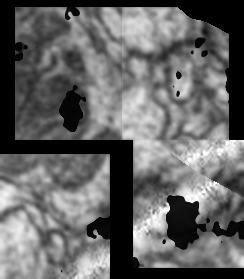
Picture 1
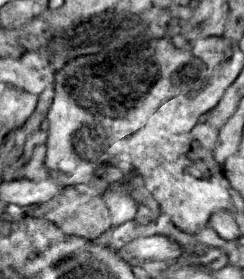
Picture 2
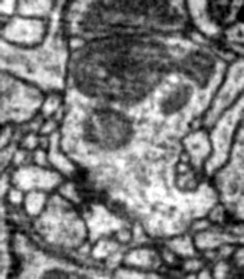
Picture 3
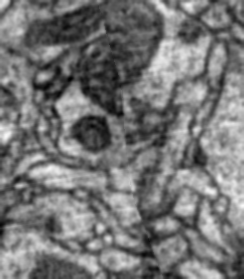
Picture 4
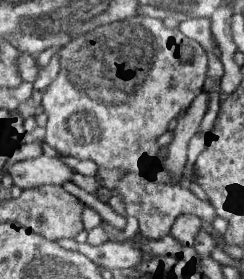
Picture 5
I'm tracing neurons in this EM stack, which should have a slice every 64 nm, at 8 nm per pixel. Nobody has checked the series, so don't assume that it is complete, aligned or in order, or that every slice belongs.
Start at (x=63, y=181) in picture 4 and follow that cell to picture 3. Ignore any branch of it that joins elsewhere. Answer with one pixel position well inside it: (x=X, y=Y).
(x=27, y=178)

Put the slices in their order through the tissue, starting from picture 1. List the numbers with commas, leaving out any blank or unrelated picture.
1, 3, 2, 5, 4

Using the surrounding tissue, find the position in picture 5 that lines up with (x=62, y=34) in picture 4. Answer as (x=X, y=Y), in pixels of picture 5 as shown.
(x=50, y=28)

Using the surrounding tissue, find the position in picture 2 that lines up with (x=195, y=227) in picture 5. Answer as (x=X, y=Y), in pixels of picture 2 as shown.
(x=233, y=222)

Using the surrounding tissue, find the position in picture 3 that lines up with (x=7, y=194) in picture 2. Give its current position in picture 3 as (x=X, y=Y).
(x=27, y=179)

